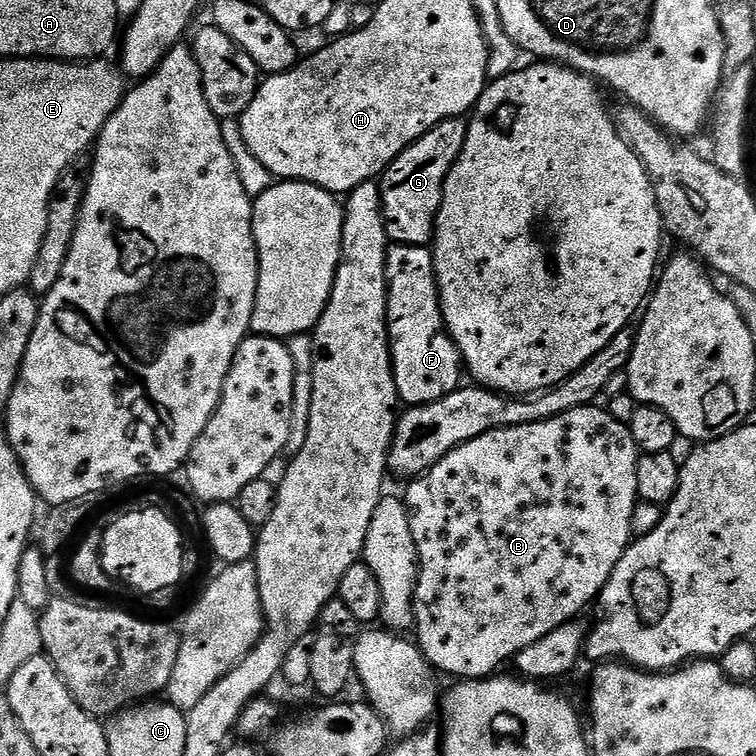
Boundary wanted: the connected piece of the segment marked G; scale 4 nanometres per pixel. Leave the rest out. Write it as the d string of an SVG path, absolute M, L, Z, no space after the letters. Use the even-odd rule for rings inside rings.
M455 116L438 122L422 138L418 138L398 158L394 158L379 181L384 207L386 234L392 244L428 246L436 234L436 219L444 197L444 183L466 146L468 120Z

